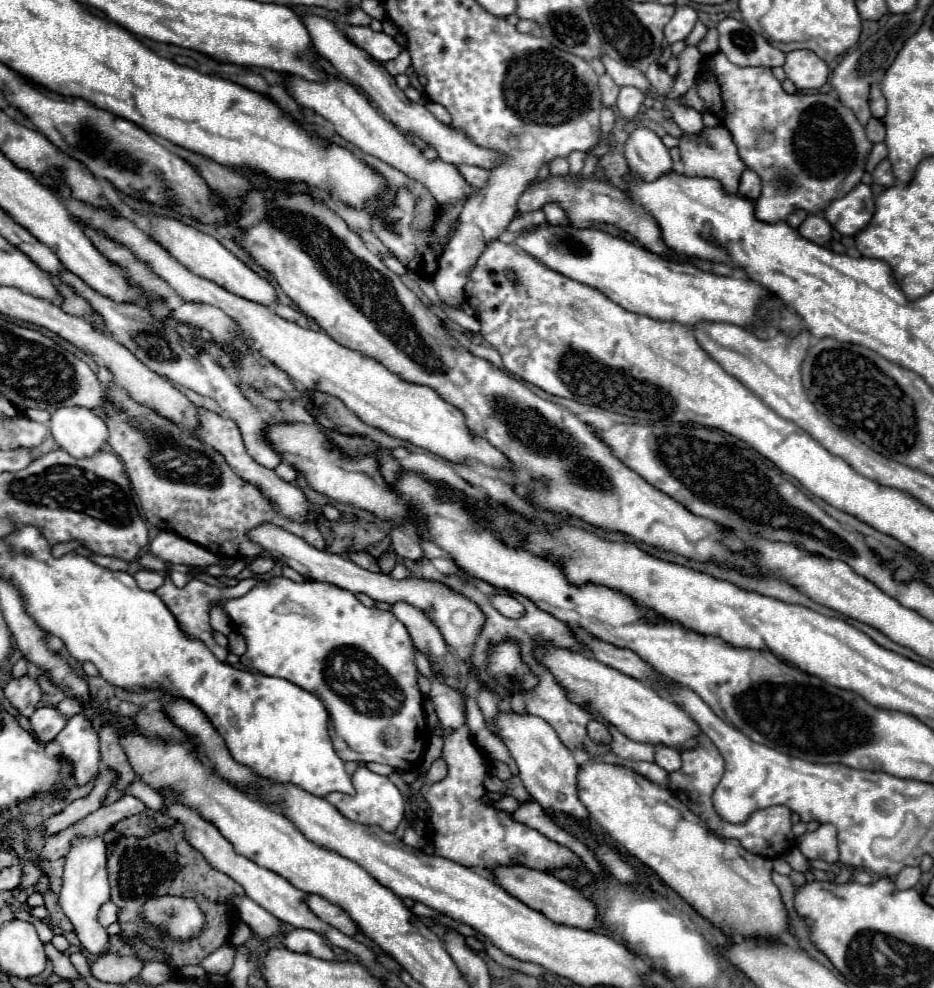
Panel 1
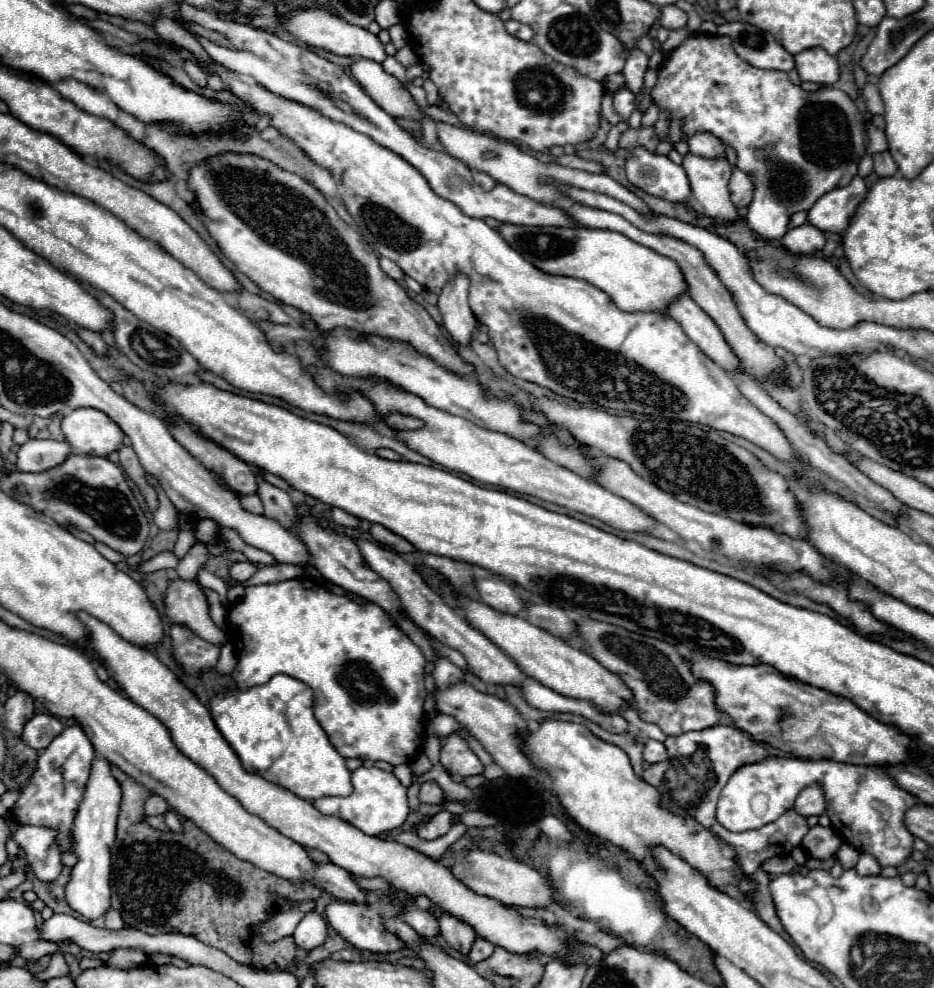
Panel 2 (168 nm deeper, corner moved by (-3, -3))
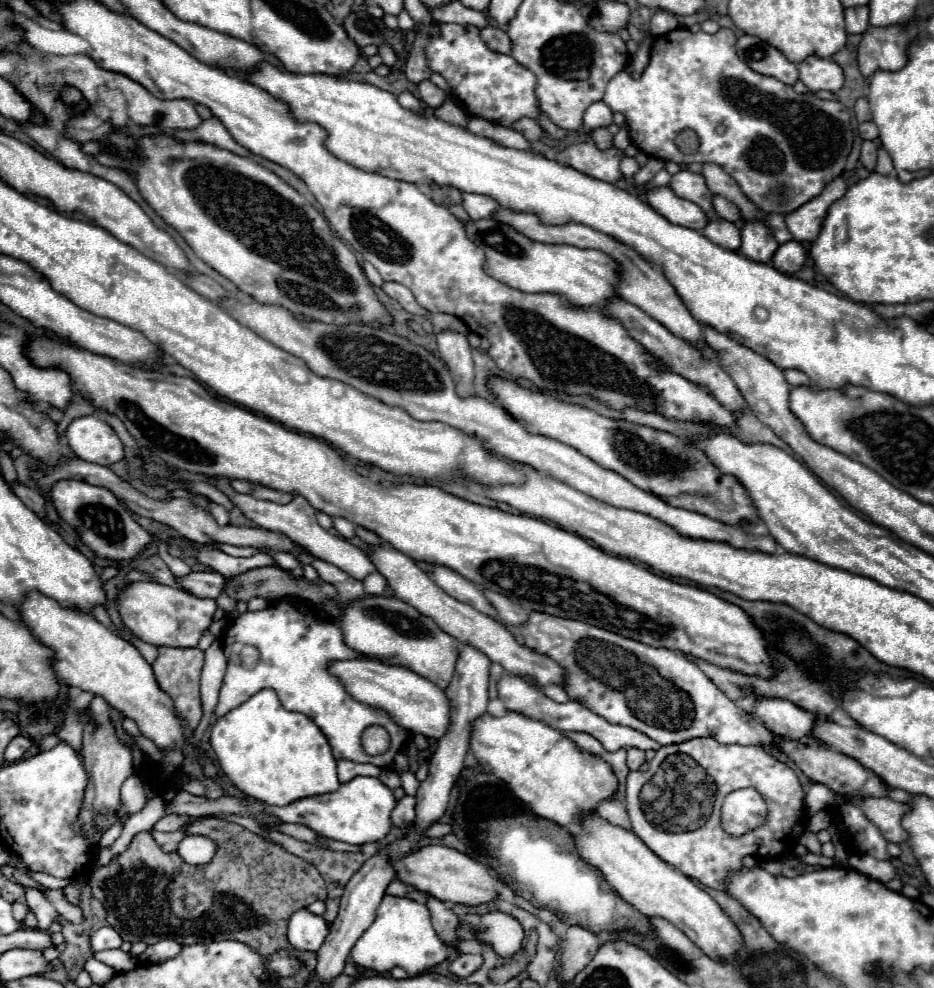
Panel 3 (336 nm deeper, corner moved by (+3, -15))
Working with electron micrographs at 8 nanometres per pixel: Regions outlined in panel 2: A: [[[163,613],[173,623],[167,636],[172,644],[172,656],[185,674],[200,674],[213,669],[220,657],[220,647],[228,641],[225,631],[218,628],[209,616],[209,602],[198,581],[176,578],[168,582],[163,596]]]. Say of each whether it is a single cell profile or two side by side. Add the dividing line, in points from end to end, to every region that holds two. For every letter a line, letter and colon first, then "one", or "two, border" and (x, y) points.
A: two, border (173, 624), (183, 625), (198, 636), (218, 646)

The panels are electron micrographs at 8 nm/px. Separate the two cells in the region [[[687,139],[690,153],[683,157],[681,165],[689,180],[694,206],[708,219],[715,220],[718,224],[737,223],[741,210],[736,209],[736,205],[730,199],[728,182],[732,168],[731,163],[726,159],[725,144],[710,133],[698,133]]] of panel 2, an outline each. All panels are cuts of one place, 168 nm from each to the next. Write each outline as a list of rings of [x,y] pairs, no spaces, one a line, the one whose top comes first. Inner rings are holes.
[[[698,133],[691,138],[687,138],[690,146],[689,152],[692,155],[707,158],[709,160],[726,159],[725,144],[710,133]]]
[[[688,153],[683,157],[682,168],[686,171],[696,209],[705,214],[708,219],[717,223],[732,224],[739,221],[741,210],[736,209],[730,199],[728,182],[731,178],[731,163],[727,159],[709,160],[704,157]]]

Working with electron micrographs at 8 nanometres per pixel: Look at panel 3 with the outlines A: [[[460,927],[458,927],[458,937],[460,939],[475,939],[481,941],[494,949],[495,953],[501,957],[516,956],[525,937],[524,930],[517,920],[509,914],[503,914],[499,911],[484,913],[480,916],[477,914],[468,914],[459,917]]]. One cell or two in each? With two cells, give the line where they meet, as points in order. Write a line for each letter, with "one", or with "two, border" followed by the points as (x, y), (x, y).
A: one

